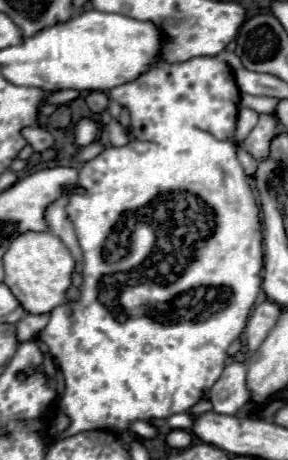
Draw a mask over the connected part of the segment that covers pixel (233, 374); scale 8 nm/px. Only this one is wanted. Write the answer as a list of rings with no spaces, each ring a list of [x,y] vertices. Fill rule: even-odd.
[[[246,360],[230,362],[224,368],[224,376],[212,386],[210,402],[214,412],[238,414],[250,402],[250,390],[246,386]]]

